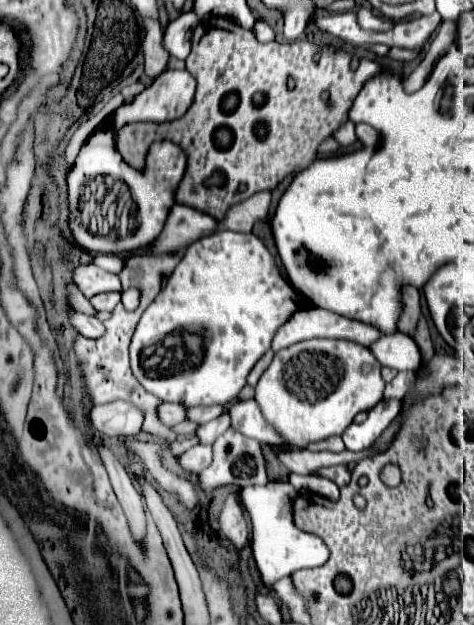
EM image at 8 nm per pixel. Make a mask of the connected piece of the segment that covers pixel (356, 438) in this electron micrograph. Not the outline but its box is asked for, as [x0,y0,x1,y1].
[342,400,400,452]

